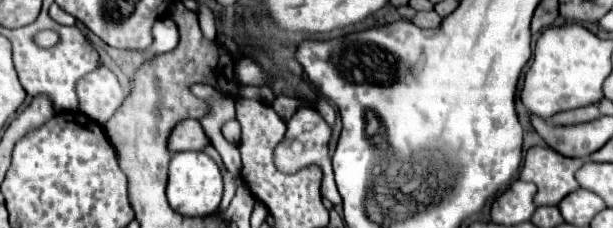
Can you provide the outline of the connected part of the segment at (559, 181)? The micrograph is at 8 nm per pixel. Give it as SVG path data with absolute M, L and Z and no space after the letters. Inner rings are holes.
M533 146L525 154L519 178L537 186L533 198L537 206L557 206L567 194L579 188L575 172L581 166L581 158L561 156L549 146Z

